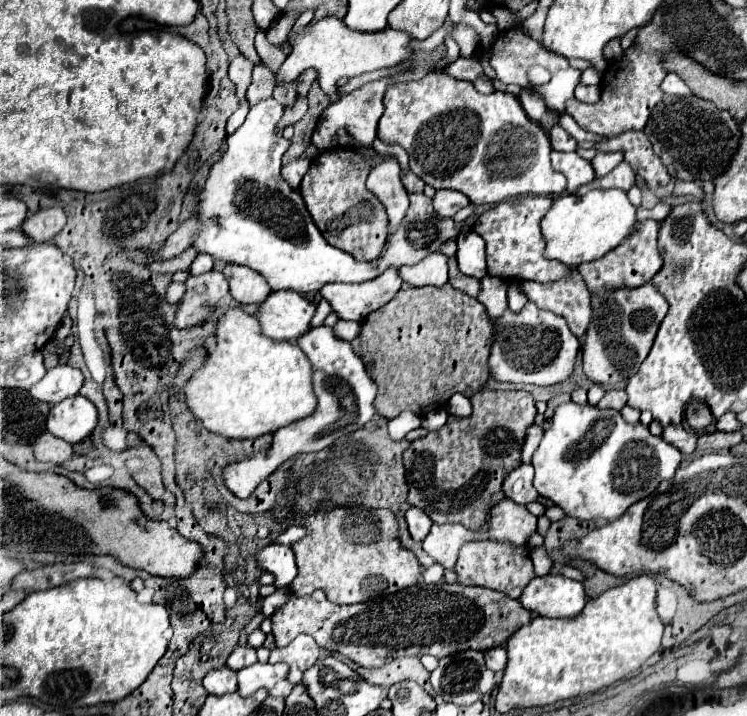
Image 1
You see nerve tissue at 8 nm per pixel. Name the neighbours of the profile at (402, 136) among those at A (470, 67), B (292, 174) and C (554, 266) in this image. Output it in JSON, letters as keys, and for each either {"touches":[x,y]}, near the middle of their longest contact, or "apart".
{"A":{"touches":[455,76]},"B":"apart","C":{"touches":[520,195]}}

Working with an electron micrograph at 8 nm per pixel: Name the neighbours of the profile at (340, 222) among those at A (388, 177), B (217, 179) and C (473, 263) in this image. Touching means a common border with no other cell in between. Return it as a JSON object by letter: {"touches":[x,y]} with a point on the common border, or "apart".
{"A":{"touches":[375,195]},"B":{"touches":[324,237]},"C":"apart"}

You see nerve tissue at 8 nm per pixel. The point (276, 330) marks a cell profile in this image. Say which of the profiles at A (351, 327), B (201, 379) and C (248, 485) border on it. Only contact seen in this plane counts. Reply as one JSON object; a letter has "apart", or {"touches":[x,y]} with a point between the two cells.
{"A":"apart","B":{"touches":[270,337]},"C":{"touches":[303,335]}}

